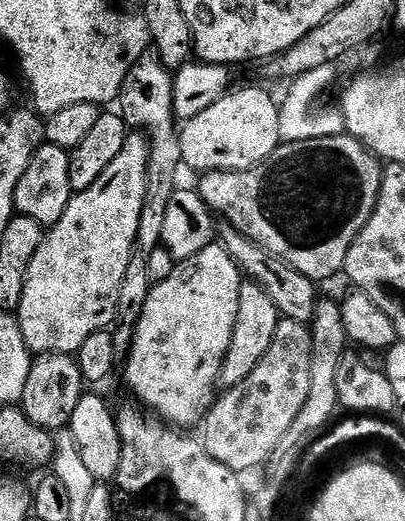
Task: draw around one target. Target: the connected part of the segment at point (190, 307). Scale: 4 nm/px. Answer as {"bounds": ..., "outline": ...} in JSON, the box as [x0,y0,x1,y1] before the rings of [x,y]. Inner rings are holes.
{"bounds":[124,244,244,428],"outline":[[[211,244],[196,256],[175,265],[172,276],[163,282],[155,282],[150,287],[150,295],[144,304],[144,312],[140,315],[140,324],[136,324],[136,336],[130,345],[130,353],[125,355],[124,366],[126,362],[126,382],[129,388],[136,394],[135,398],[142,403],[147,409],[155,412],[155,415],[169,425],[178,428],[190,428],[186,426],[195,426],[203,421],[212,399],[215,397],[214,390],[218,386],[218,374],[222,371],[224,356],[228,352],[228,344],[232,344],[232,328],[236,328],[236,308],[240,308],[240,288],[244,281],[244,274],[239,269],[232,255],[226,251],[221,244]]]}

